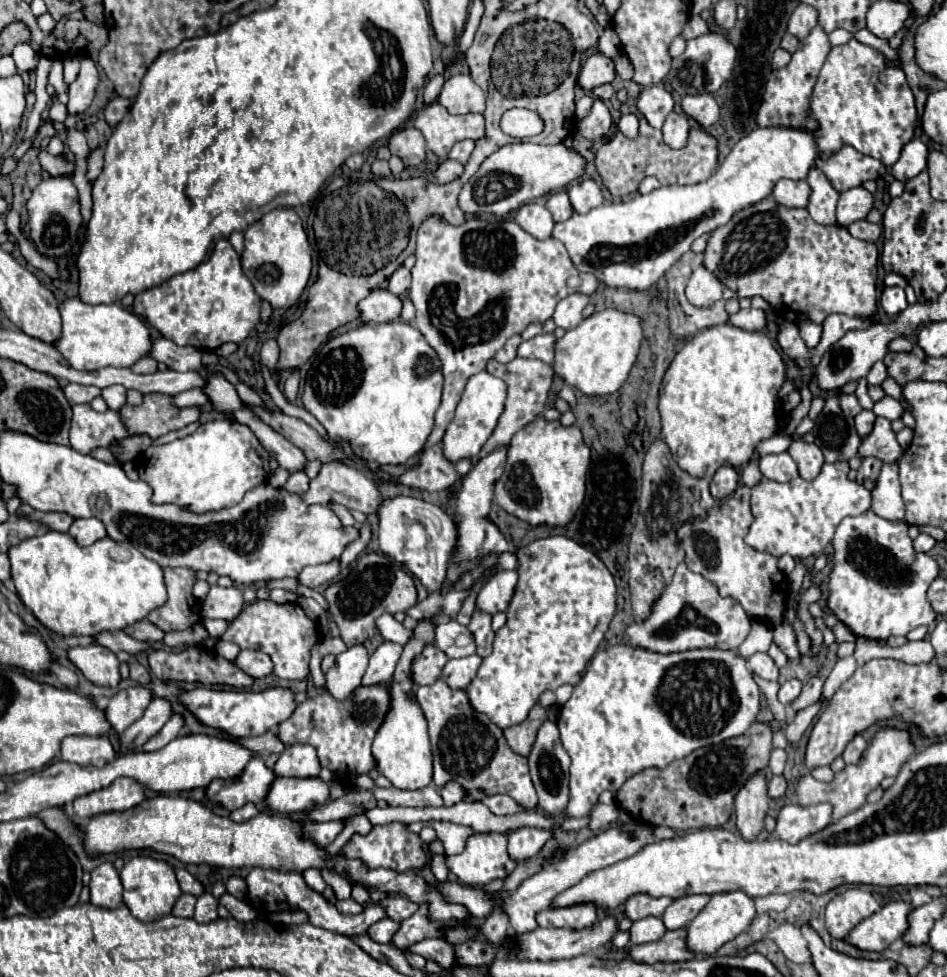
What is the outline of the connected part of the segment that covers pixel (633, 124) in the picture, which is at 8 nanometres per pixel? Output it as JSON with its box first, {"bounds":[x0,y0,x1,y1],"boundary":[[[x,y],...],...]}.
{"bounds":[618,114,638,138],"boundary":[[[624,114],[618,122],[618,130],[628,136],[628,138],[636,138],[636,132],[638,132],[638,118],[634,114]]]}

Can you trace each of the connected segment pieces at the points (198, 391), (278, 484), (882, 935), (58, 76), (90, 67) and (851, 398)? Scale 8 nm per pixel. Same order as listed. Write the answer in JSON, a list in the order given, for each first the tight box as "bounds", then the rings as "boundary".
[{"bounds":[174,388,212,410],"boundary":[[[190,388],[186,392],[180,392],[174,396],[174,404],[178,408],[188,408],[188,406],[200,406],[202,410],[212,410],[212,404],[208,396],[204,396],[202,388]]]},{"bounds":[268,468,290,488],"boundary":[[[278,468],[276,472],[272,472],[272,474],[270,474],[268,482],[270,482],[274,488],[282,488],[282,486],[286,484],[288,476],[290,476],[290,470],[286,470],[286,468]]]},{"bounds":[846,902,914,952],"boundary":[[[888,902],[878,912],[862,920],[846,938],[860,950],[882,952],[908,930],[908,914],[914,910],[908,902]]]},{"bounds":[50,60,66,96],"boundary":[[[52,60],[50,71],[50,84],[56,88],[54,96],[60,96],[62,92],[66,92],[66,84],[64,84],[63,62],[62,60]]]},{"bounds":[68,56,98,114],"boundary":[[[86,56],[80,60],[78,78],[70,84],[70,90],[68,90],[68,96],[70,96],[68,114],[82,114],[92,104],[96,86],[98,86],[98,70],[96,70],[96,64]]]},{"bounds":[840,394,862,416],"boundary":[[[842,394],[840,396],[840,406],[842,406],[842,412],[846,416],[856,416],[862,410],[862,406],[858,404],[858,400],[856,400],[854,394]]]}]

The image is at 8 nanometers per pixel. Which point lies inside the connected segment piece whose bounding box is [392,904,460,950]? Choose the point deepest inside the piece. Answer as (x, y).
(418, 927)

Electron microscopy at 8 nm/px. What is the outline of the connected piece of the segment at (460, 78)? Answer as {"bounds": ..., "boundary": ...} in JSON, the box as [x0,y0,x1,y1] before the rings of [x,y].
{"bounds":[438,74,484,114],"boundary":[[[458,74],[450,76],[438,96],[438,102],[450,114],[470,114],[470,112],[484,112],[484,92],[482,88],[468,76]]]}

